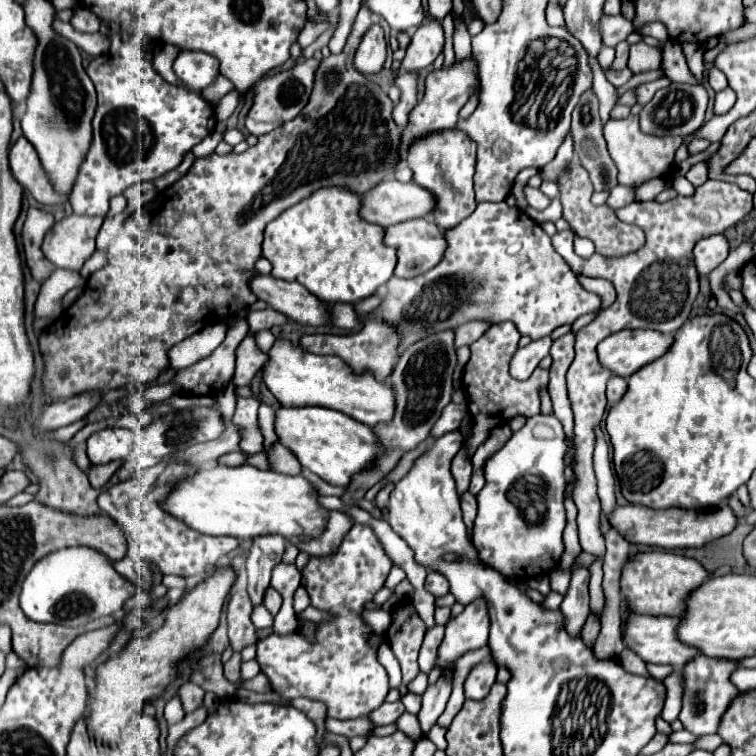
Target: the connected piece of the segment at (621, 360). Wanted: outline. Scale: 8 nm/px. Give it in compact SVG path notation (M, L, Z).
M620 330L598 344L598 360L612 374L628 378L638 368L660 358L662 352L668 352L672 340L672 334L660 334L650 330Z

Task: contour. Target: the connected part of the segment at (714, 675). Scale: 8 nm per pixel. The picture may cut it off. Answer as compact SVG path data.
M700 654L696 660L686 664L682 668L684 674L684 706L680 712L680 722L688 732L694 736L702 734L716 734L716 728L720 724L720 716L724 714L724 708L728 708L728 700L736 696L738 688L730 682L730 674L736 670L736 662L732 660L714 660L704 654Z

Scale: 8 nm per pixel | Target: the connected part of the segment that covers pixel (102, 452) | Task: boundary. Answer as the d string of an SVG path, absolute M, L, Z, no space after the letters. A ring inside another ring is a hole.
M104 428L86 440L86 454L92 464L124 460L132 450L132 432L126 428Z

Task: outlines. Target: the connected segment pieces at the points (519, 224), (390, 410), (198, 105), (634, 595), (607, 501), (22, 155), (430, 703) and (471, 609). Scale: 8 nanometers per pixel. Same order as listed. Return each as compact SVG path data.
M482 202L476 206L476 210L462 220L456 228L446 230L446 240L448 240L448 252L444 254L444 260L428 270L426 274L420 274L416 278L390 278L388 280L388 292L382 300L382 304L366 314L362 320L354 304L338 302L336 304L336 326L346 328L346 330L362 330L364 322L368 318L378 318L384 324L392 326L396 334L400 336L400 346L398 346L398 356L412 346L414 342L420 342L424 336L444 332L444 330L454 330L462 324L480 320L488 324L500 324L500 322L514 322L518 332L522 336L530 336L532 340L540 340L542 336L548 336L554 328L562 324L574 324L576 318L582 314L594 312L600 308L600 296L586 292L578 280L576 274L564 264L564 258L552 248L550 236L534 222L530 216L526 216L522 210L508 206L506 202L490 204Z
M276 340L268 352L268 364L264 366L264 384L286 408L332 408L368 426L390 422L396 410L394 386L390 380L376 380L368 370L356 374L338 356L316 356L304 350L296 350L288 340Z
M104 54L90 62L88 74L98 92L94 140L80 166L70 204L75 214L104 218L110 198L124 194L140 182L144 172L148 172L148 180L156 180L158 170L166 174L176 168L182 156L216 128L216 116L200 94L168 84L154 70L152 60L128 60Z
M638 552L628 558L622 570L622 596L636 614L650 616L684 616L686 600L690 592L700 588L710 578L710 572L694 558L670 554L670 552Z
M600 426L594 428L596 434L596 446L594 446L594 472L598 480L598 498L604 510L606 520L610 518L610 508L616 508L616 496L614 496L614 474L610 468L608 458L608 444L604 438L604 432Z
M24 136L18 138L16 144L10 148L10 170L12 170L12 176L18 180L18 184L24 186L38 202L42 204L66 202L66 200L60 200L56 192L52 192L52 186L44 176L38 154Z
M440 676L440 680L432 686L426 688L426 692L422 694L422 708L418 712L418 720L420 720L420 728L422 728L422 736L426 738L430 728L436 724L438 716L444 712L448 696L452 692L452 682L444 680L444 676Z
M474 600L464 608L462 614L446 624L446 636L438 648L436 666L442 668L444 676L454 674L454 664L470 650L488 644L488 610L484 600Z

